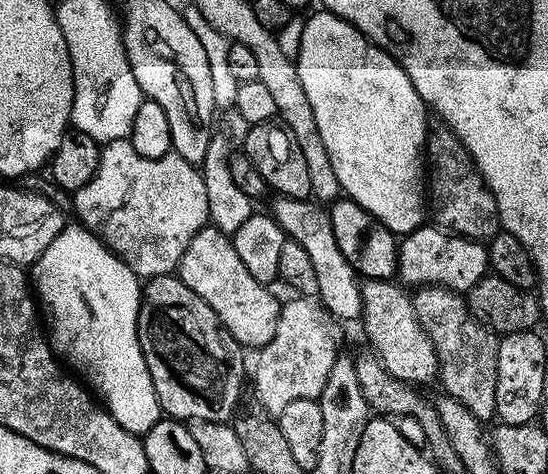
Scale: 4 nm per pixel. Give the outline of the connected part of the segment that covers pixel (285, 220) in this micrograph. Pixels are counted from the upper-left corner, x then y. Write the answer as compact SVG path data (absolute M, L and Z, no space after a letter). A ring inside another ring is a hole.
M287 195L275 198L272 214L282 227L287 239L295 239L312 257L312 265L316 269L317 298L335 320L357 320L362 314L362 286L358 272L344 261L344 253L340 253L340 245L336 245L336 236L332 233L330 212L323 204L310 199L293 199Z

